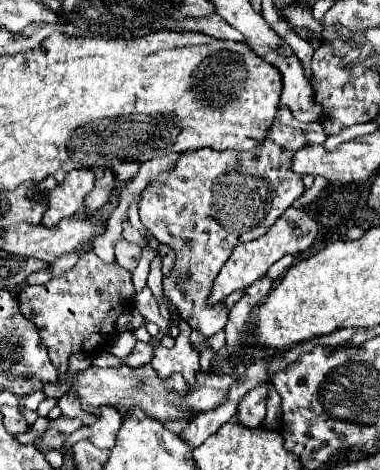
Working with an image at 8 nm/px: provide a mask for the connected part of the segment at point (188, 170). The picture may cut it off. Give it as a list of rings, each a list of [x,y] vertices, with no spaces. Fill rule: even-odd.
[[[279,107],[269,135],[257,149],[241,151],[237,161],[211,147],[203,147],[197,153],[187,151],[181,155],[175,169],[161,173],[143,189],[139,199],[139,217],[143,225],[159,243],[169,245],[177,253],[173,273],[163,279],[165,297],[169,297],[181,317],[205,337],[213,337],[225,327],[231,307],[243,297],[243,291],[235,291],[225,299],[225,307],[207,307],[205,301],[217,273],[237,245],[265,235],[305,191],[303,177],[289,167],[293,151],[309,143],[325,143],[325,139],[317,121],[301,123],[289,107]],[[183,273],[191,273],[191,279],[179,283]]]

